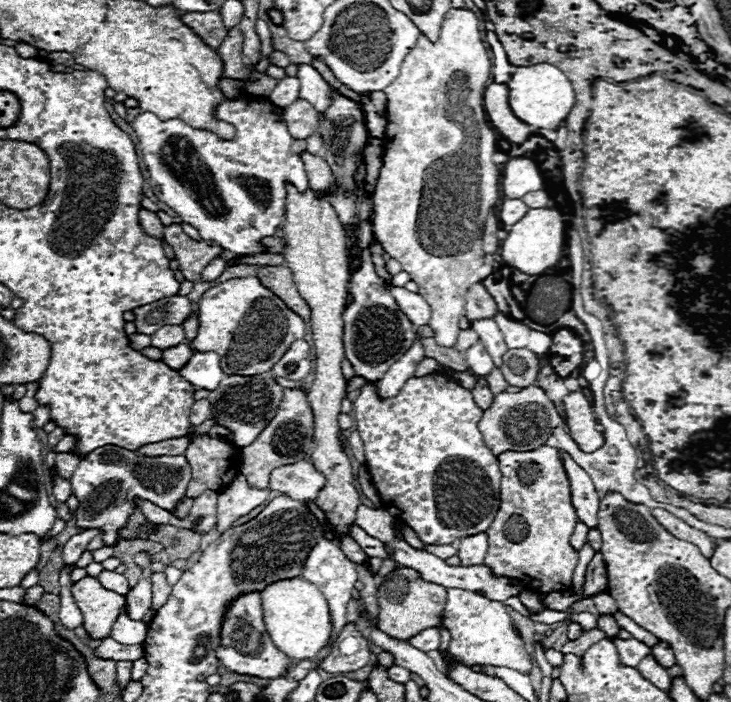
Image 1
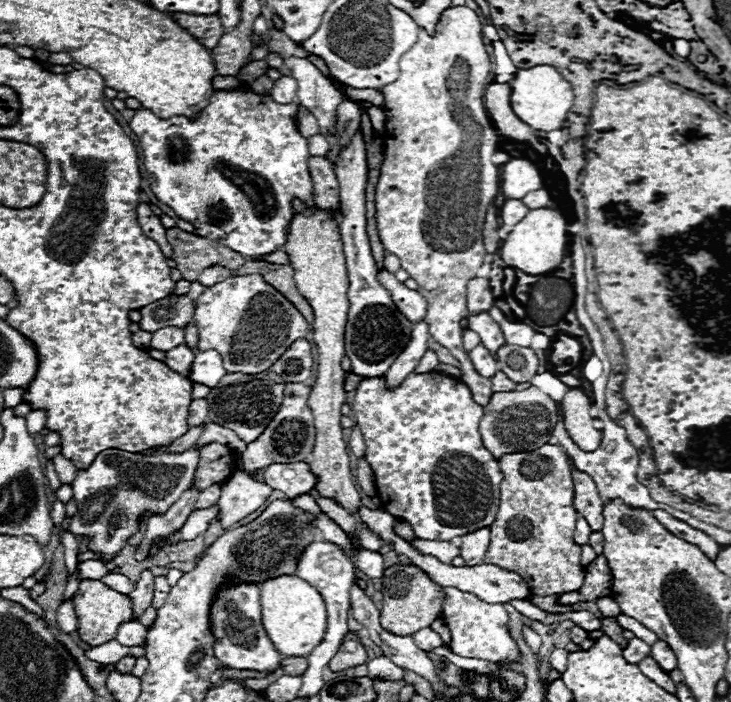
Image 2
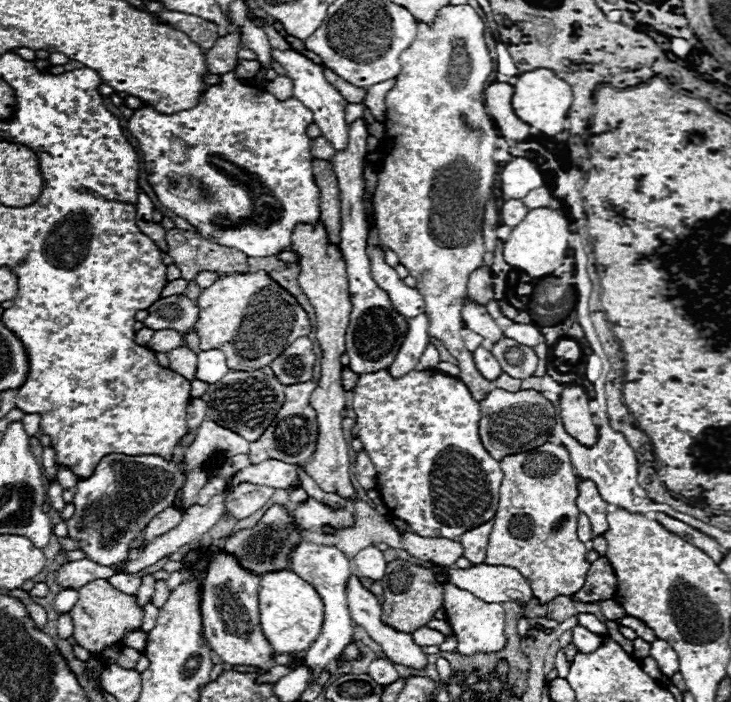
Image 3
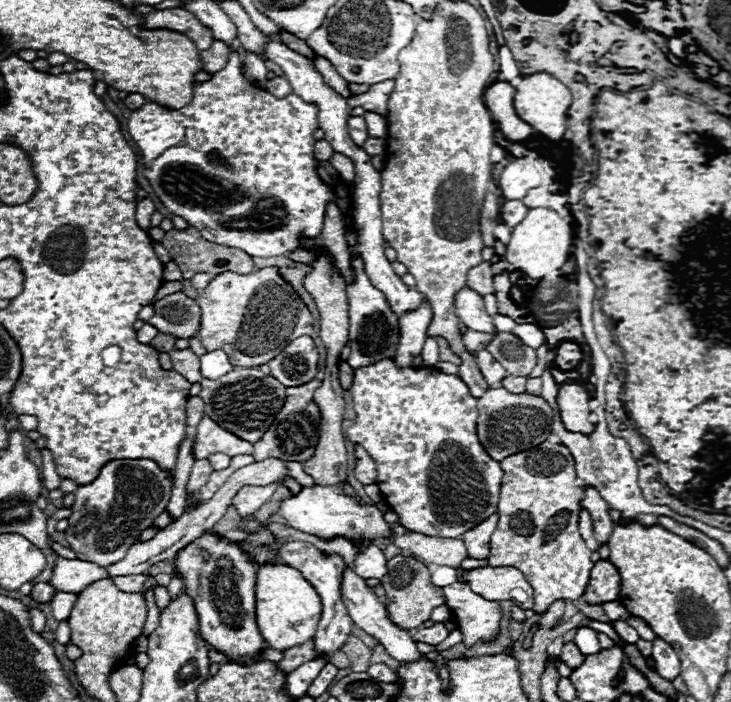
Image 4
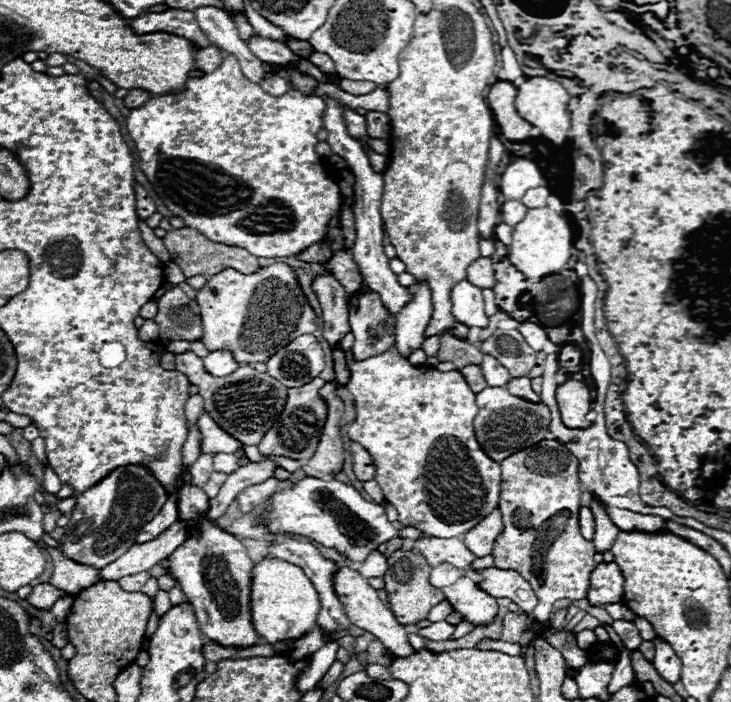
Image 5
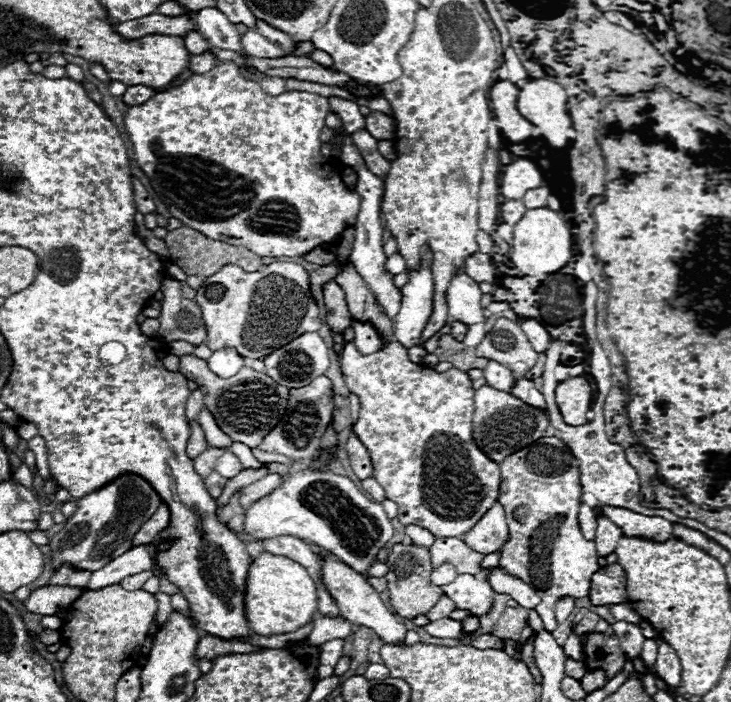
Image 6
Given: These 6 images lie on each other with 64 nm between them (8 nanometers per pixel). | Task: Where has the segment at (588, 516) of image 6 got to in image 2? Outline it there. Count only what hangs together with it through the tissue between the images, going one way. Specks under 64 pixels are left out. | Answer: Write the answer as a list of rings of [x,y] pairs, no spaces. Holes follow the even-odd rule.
[[[580,516],[580,518],[578,518],[578,522],[576,522],[574,540],[576,540],[580,546],[584,546],[584,544],[588,544],[588,538],[590,538],[590,534],[592,534],[592,530],[590,530],[588,522],[586,522],[586,520]]]

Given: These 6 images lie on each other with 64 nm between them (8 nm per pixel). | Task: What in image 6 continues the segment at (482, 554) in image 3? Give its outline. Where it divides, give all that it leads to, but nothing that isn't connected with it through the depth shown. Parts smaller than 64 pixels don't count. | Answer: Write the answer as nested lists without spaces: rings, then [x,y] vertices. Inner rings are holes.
[[[494,502],[494,506],[476,522],[476,526],[464,534],[464,542],[480,554],[500,550],[506,540],[508,540],[508,524],[500,502]]]

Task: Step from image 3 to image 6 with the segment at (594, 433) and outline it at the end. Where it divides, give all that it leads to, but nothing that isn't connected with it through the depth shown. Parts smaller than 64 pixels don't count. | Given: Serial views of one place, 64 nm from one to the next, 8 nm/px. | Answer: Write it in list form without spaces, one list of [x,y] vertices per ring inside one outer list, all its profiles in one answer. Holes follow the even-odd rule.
[[[568,376],[556,388],[556,404],[558,404],[566,424],[572,424],[572,426],[584,424],[586,422],[586,412],[590,410],[590,404],[592,404],[592,386],[590,386],[590,382],[584,376]]]

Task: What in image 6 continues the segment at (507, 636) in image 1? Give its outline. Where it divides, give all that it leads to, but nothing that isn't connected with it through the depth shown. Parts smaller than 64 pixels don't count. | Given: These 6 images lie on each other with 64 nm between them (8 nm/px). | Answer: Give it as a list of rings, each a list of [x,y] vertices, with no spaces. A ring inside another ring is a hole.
[[[458,574],[454,582],[442,586],[444,594],[456,604],[456,608],[470,610],[472,616],[482,616],[490,610],[494,592],[490,588],[490,582],[478,580],[472,574]]]

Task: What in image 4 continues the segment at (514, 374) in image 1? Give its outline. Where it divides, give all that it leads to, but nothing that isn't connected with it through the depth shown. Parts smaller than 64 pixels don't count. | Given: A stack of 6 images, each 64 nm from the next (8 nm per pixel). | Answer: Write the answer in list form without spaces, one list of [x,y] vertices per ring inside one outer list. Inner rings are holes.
[[[496,332],[486,350],[506,368],[510,376],[528,376],[536,366],[536,350],[526,346],[512,332]]]

